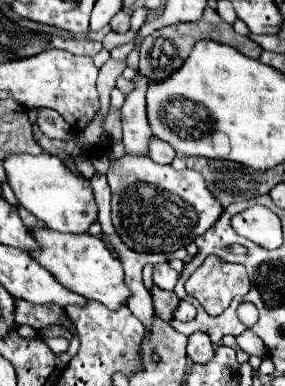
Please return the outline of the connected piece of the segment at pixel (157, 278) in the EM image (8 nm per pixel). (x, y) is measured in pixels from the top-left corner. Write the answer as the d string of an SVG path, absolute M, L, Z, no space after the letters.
M161 263L161 265L153 267L153 281L159 289L173 291L177 279L179 279L179 273L169 263Z

